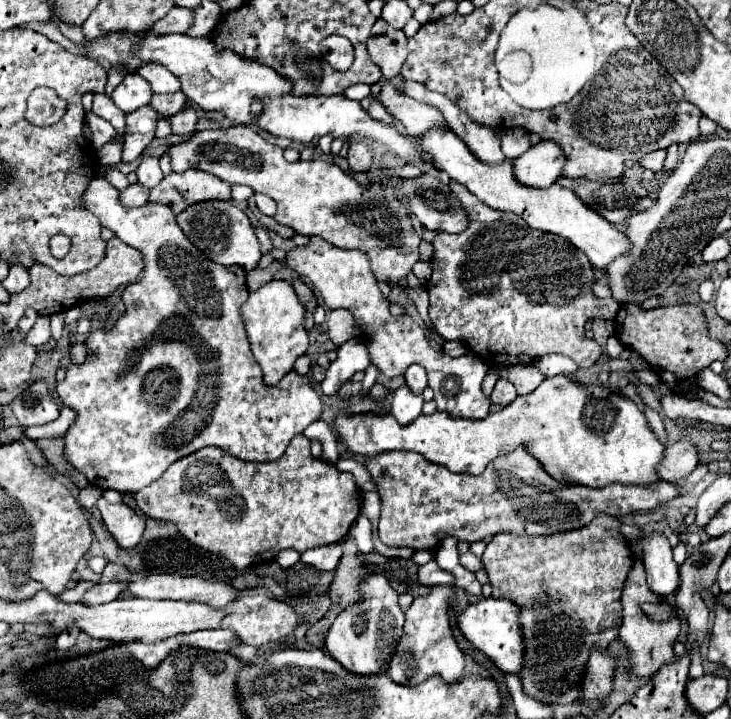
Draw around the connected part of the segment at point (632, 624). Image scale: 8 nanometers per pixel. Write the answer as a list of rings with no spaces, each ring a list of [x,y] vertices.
[[[635,559],[633,567],[627,575],[627,583],[623,587],[621,603],[623,603],[623,621],[621,621],[621,627],[619,627],[619,637],[627,643],[627,649],[631,653],[633,677],[651,677],[659,671],[661,665],[665,665],[673,659],[673,647],[671,645],[681,631],[681,623],[679,623],[679,619],[667,619],[663,623],[653,623],[653,619],[647,619],[647,613],[643,611],[641,605],[643,603],[665,603],[665,599],[659,599],[659,595],[655,595],[647,587],[643,563],[639,559]]]

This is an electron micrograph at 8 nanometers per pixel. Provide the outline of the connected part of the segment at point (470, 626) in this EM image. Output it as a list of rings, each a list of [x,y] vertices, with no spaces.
[[[481,599],[457,617],[459,629],[463,631],[465,639],[471,641],[479,651],[483,651],[503,673],[517,675],[521,679],[521,669],[525,663],[525,643],[523,643],[523,625],[519,619],[521,611],[515,603],[507,599]]]

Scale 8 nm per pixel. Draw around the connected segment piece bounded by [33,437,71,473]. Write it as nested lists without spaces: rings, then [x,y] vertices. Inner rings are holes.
[[[53,437],[53,439],[35,439],[33,441],[45,455],[47,463],[57,471],[57,473],[67,473],[71,467],[63,457],[63,439]]]

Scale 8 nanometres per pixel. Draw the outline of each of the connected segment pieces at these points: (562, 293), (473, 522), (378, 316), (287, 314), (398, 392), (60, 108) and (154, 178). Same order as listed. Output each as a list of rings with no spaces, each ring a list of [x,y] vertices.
[[[451,181],[449,187],[467,211],[469,225],[461,233],[443,231],[433,239],[431,277],[425,289],[429,293],[429,319],[435,331],[443,339],[467,343],[473,353],[487,359],[493,367],[531,363],[545,353],[571,357],[581,369],[591,367],[601,357],[601,347],[585,337],[585,323],[595,317],[613,319],[619,311],[619,303],[593,295],[595,275],[585,253],[559,235],[531,229],[519,215],[487,207],[455,181]]]
[[[517,447],[507,455],[497,455],[483,471],[483,475],[457,475],[445,467],[423,459],[419,453],[401,453],[401,451],[383,451],[383,455],[365,457],[363,467],[369,471],[375,481],[377,493],[381,495],[381,521],[379,521],[379,539],[389,547],[407,547],[413,551],[419,549],[437,549],[443,539],[455,537],[457,541],[487,541],[499,533],[509,535],[553,535],[579,529],[591,523],[599,513],[607,515],[627,515],[635,511],[651,511],[659,503],[669,501],[677,495],[671,483],[659,481],[655,487],[635,487],[635,485],[611,485],[603,489],[591,489],[583,485],[561,483],[551,477],[545,467],[527,451],[527,447]]]
[[[313,235],[309,239],[309,245],[287,251],[285,263],[299,275],[309,277],[309,281],[319,289],[329,309],[343,307],[355,315],[355,319],[363,325],[363,341],[369,347],[371,363],[379,371],[383,371],[387,377],[397,377],[403,375],[409,365],[419,363],[427,371],[429,387],[435,391],[439,411],[463,419],[483,419],[491,413],[491,401],[481,391],[483,377],[489,369],[483,359],[473,353],[467,353],[463,357],[449,357],[441,351],[435,351],[417,321],[413,321],[409,315],[393,317],[389,313],[389,303],[381,295],[379,285],[373,277],[371,261],[363,251],[331,247],[331,243],[325,243],[325,239],[319,239],[319,235]]]
[[[273,279],[257,291],[249,293],[247,303],[241,307],[241,317],[247,329],[251,351],[263,371],[267,385],[275,385],[285,373],[293,369],[297,357],[305,355],[309,337],[305,329],[305,307],[295,295],[295,289],[285,279]]]
[[[401,385],[399,389],[395,389],[391,413],[395,415],[395,419],[401,425],[407,425],[407,423],[415,421],[421,413],[421,407],[423,407],[423,397],[411,393],[411,389],[407,385]]]
[[[35,89],[29,95],[27,119],[33,125],[53,125],[65,113],[65,101],[59,101],[53,89]]]
[[[155,157],[143,159],[143,163],[139,165],[139,169],[135,173],[137,173],[139,183],[141,185],[147,185],[149,189],[155,187],[155,185],[159,185],[161,179],[163,179],[163,173],[159,169],[159,159],[155,159]]]

